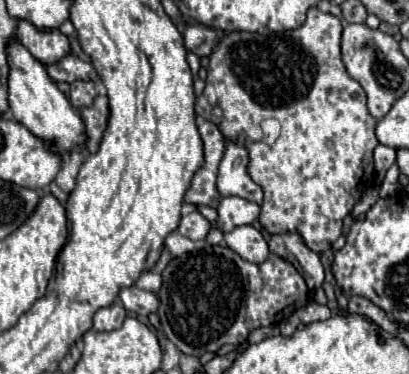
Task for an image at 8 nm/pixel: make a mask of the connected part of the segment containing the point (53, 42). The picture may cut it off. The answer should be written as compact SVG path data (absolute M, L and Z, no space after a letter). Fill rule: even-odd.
M18 20L16 36L42 64L58 62L70 52L68 38L60 30L38 30L28 20Z

